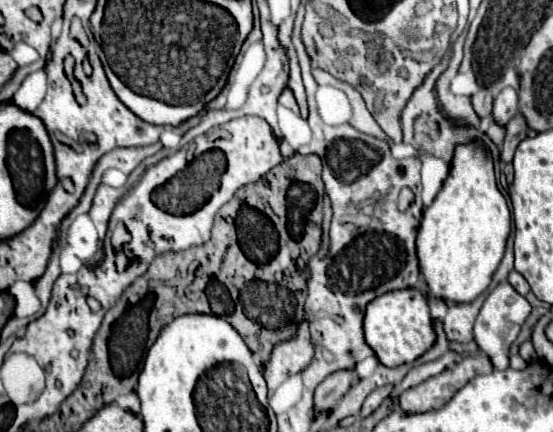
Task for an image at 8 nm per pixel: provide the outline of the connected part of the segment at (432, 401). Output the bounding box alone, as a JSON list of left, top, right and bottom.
[400,356,492,414]

